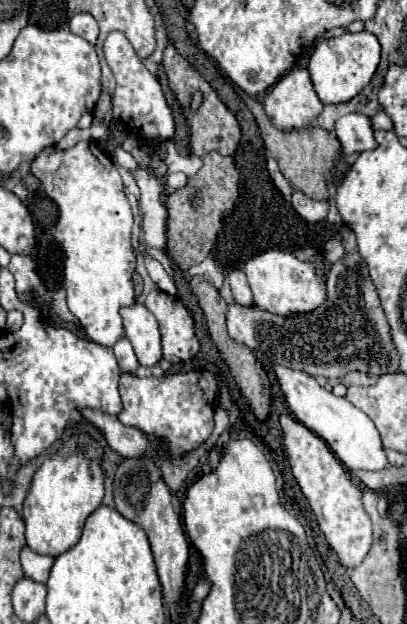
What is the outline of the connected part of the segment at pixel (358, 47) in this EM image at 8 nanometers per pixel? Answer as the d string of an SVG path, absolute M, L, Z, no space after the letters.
M366 30L358 34L346 32L340 38L322 40L314 48L308 62L308 72L322 104L340 104L352 100L370 82L378 62L380 62L380 44L374 34Z

